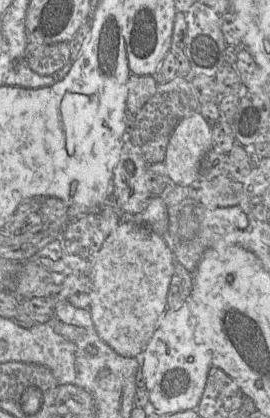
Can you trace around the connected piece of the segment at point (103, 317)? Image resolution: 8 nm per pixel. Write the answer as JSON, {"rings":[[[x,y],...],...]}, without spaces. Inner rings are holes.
{"rings":[[[122,221],[103,242],[88,274],[91,283],[89,310],[99,337],[116,353],[136,357],[143,352],[166,312],[173,271],[174,256],[164,237],[140,222]]]}

